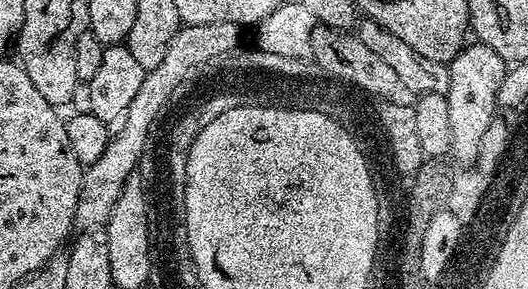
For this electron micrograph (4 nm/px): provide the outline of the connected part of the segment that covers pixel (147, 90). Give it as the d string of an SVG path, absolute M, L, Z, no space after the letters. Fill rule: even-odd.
M209 22L205 26L182 25L175 37L169 42L169 50L165 50L165 58L158 66L149 69L145 82L141 82L141 90L129 102L127 113L124 114L118 130L122 133L118 139L111 137L105 146L105 152L97 158L83 173L83 189L79 195L79 205L75 210L78 223L83 226L106 225L113 210L113 202L119 193L119 182L126 175L127 170L134 164L135 156L138 156L142 147L143 135L148 128L154 125L156 113L159 107L167 100L172 89L176 88L181 78L190 74L195 66L202 61L208 61L210 57L217 55L231 56L240 47L240 25L233 22ZM235 48L235 49L234 49Z

